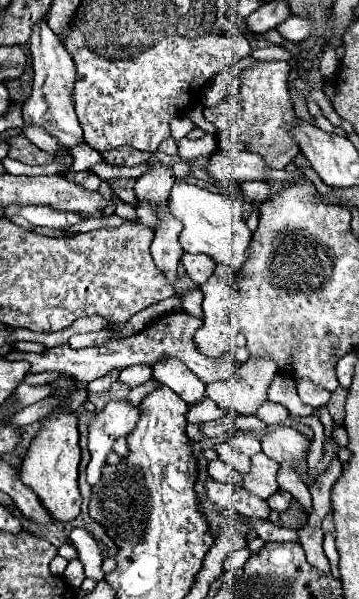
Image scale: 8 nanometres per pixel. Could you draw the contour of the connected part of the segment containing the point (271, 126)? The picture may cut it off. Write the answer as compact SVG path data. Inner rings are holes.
M259 62L253 68L241 72L239 94L225 98L223 126L217 124L217 146L223 152L255 152L269 168L283 170L299 154L299 146L293 142L289 128L297 122L287 90L291 66L287 62Z

